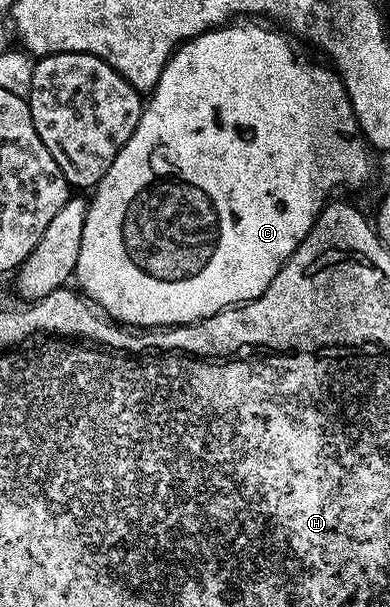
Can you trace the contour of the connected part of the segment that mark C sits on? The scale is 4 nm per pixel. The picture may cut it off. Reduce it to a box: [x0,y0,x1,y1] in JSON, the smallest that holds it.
[74,19,372,330]

